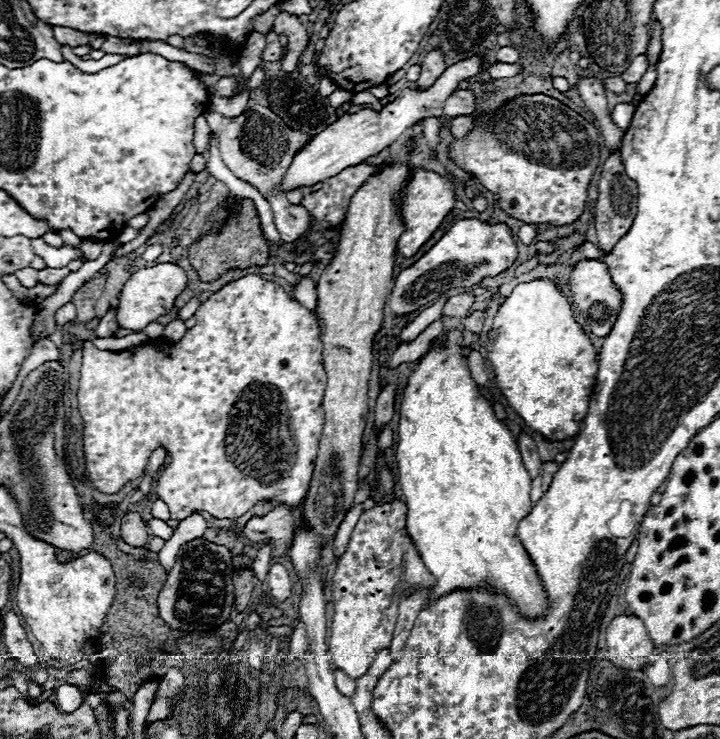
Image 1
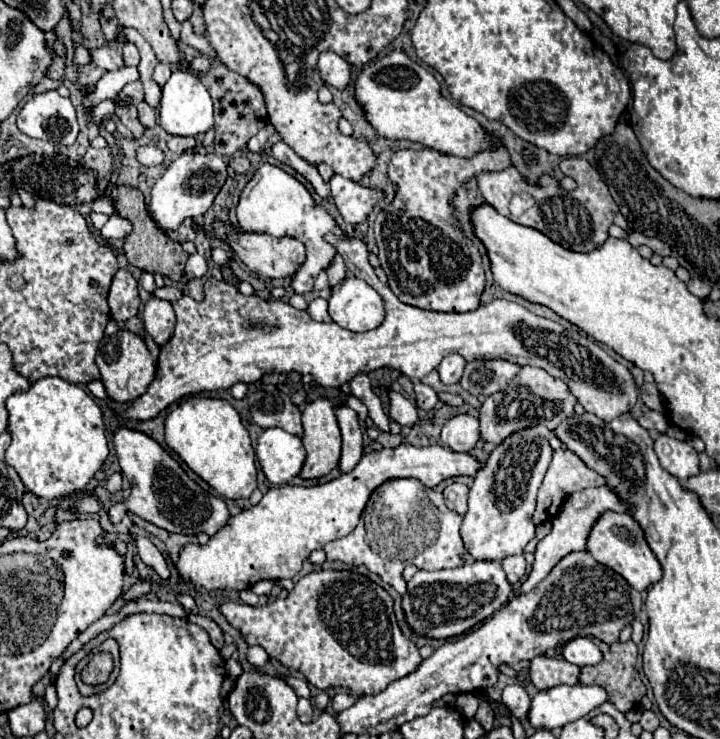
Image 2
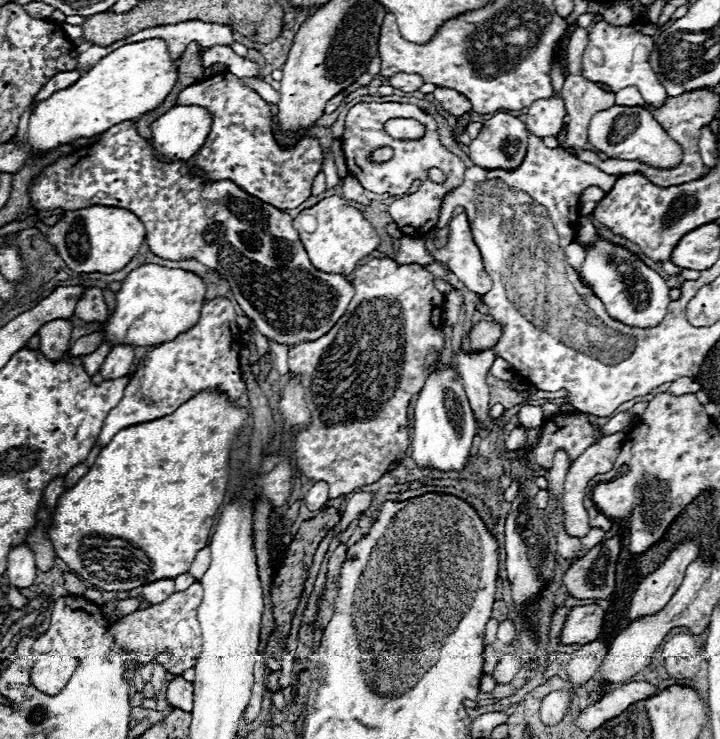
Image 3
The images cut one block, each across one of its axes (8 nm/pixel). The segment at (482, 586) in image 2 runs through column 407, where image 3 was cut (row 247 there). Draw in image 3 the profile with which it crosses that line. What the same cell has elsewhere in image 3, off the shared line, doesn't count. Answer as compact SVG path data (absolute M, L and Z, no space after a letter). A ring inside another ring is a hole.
M588 215L580 216L578 224L578 240L592 242L592 248L586 250L586 260L582 266L582 276L592 284L594 294L604 302L606 312L632 328L652 328L662 322L666 316L666 308L670 304L668 284L666 280L650 270L638 256L632 256L622 246L614 246L608 240L598 240L596 230Z

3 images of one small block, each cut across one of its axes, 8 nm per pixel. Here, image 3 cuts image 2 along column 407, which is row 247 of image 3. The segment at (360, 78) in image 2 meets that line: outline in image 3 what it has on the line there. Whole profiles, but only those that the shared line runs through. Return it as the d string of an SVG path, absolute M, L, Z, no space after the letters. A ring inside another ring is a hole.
M88 206L80 210L68 210L54 226L40 226L40 232L56 248L66 266L74 272L104 272L112 274L122 270L140 250L144 242L144 224L136 214L116 206Z

